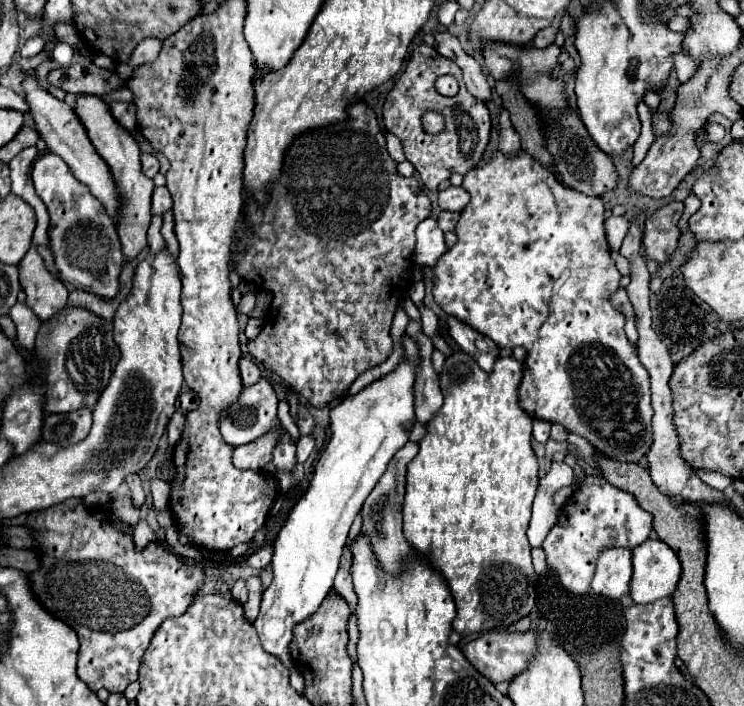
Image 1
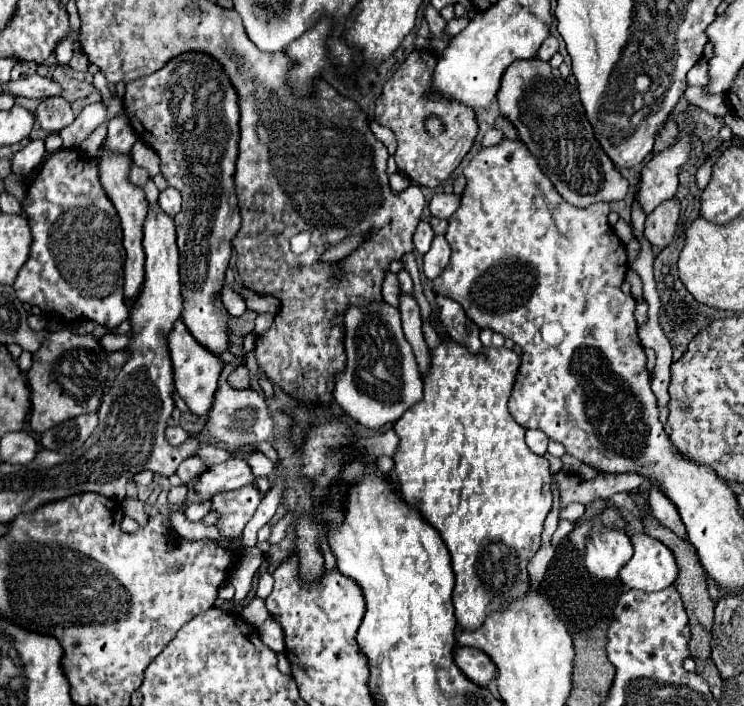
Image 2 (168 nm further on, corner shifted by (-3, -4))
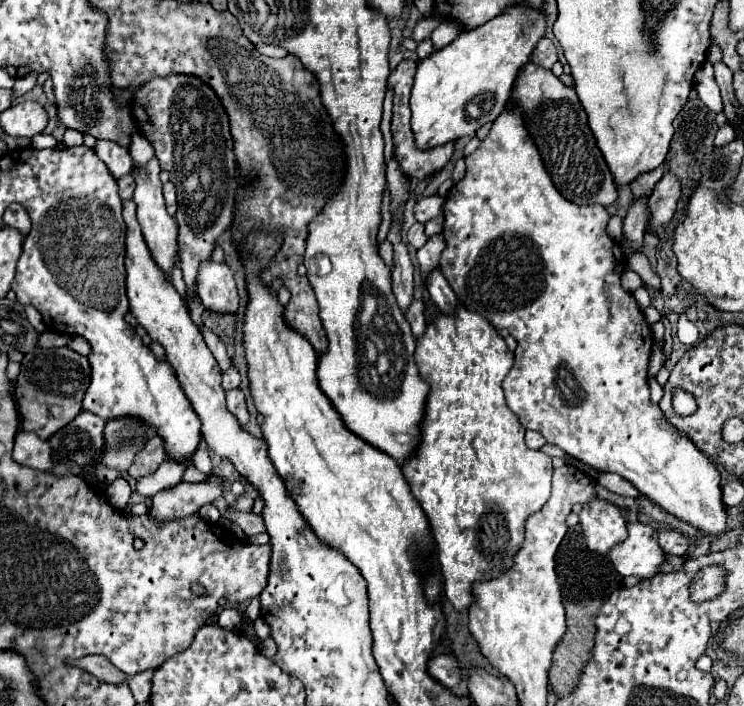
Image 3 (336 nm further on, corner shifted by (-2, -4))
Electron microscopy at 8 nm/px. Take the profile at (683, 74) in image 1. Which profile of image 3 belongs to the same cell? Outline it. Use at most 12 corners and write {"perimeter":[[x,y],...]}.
{"perimeter":[[713,65],[697,69],[695,89],[715,113],[723,111]]}

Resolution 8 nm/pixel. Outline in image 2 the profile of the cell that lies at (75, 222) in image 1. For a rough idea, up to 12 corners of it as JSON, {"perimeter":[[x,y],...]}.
{"perimeter":[[58,149],[22,207],[18,299],[114,331],[130,315],[98,157]]}

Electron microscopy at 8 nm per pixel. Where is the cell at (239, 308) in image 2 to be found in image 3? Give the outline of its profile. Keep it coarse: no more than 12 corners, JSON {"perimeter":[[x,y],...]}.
{"perimeter":[[203,263],[197,295],[209,311],[239,309],[227,265]]}

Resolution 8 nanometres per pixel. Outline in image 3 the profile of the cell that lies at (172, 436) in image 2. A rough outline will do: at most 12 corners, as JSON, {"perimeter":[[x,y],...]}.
{"perimeter":[[159,435],[149,439],[137,453],[129,475],[151,475],[167,457]]}

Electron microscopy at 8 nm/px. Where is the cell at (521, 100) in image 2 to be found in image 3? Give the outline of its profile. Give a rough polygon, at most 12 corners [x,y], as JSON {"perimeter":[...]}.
{"perimeter":[[527,63],[507,101],[575,205],[619,187],[573,87]]}

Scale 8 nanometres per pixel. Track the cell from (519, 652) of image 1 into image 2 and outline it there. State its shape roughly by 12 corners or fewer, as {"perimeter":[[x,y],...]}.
{"perimeter":[[472,647],[454,649],[466,679],[486,687],[496,675],[490,657]]}

